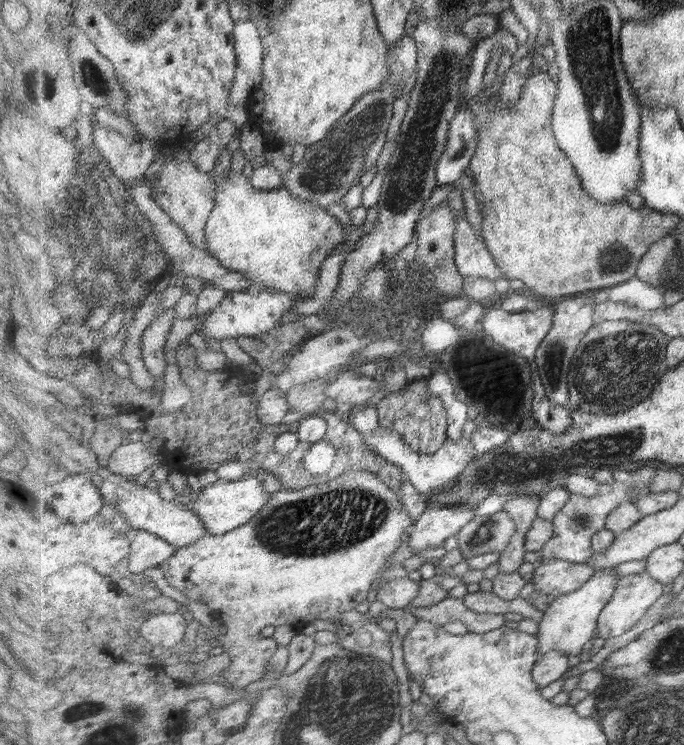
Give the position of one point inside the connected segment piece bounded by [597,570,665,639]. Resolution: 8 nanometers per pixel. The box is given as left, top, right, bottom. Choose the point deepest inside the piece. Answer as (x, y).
(635, 594)

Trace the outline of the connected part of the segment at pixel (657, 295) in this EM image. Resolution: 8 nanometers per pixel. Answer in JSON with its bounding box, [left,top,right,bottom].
[607,275,666,310]

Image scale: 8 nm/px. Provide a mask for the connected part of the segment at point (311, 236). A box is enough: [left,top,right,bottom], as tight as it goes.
[205,173,346,300]

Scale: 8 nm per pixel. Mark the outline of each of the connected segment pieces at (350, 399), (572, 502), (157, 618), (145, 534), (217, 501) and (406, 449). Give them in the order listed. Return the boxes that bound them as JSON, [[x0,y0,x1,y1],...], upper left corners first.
[[325,370,380,412],[538,466,658,563],[139,612,188,650],[126,528,178,575],[165,470,272,536],[361,427,476,498]]

